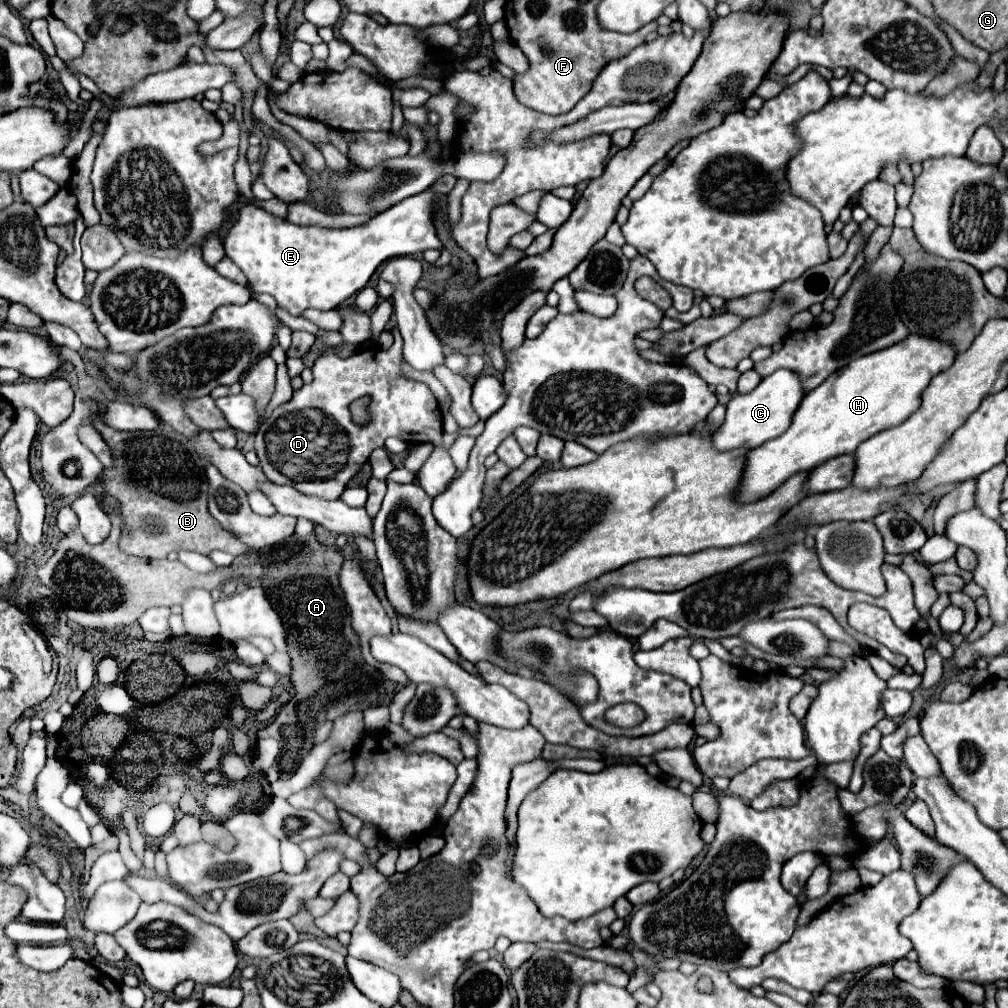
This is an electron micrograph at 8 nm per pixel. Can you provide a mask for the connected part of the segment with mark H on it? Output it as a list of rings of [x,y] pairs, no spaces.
[[[909,334],[899,344],[871,356],[861,356],[843,370],[833,372],[821,386],[805,394],[793,416],[793,424],[783,436],[749,452],[737,500],[755,502],[777,490],[789,476],[813,470],[835,456],[855,452],[875,432],[901,424],[919,408],[921,394],[931,378],[947,370],[955,362],[955,356],[957,348],[945,340]]]

